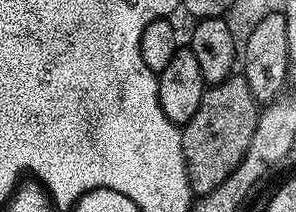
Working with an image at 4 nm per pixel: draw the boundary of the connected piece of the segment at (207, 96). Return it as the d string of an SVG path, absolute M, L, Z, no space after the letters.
M231 77L230 81L220 86L210 86L202 93L196 116L181 127L182 151L191 195L201 196L212 192L220 188L224 180L228 180L240 160L244 160L248 144L252 144L252 132L256 132L259 113L259 103L255 102L245 77Z

